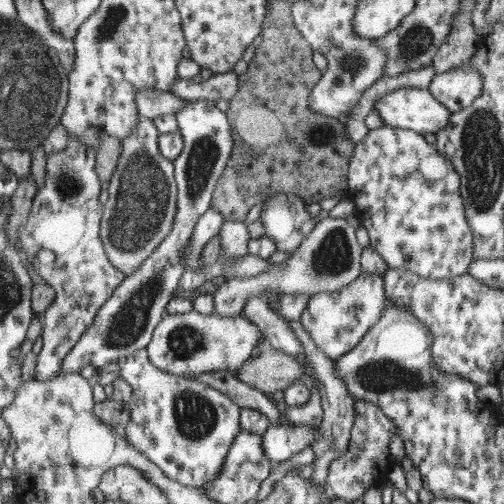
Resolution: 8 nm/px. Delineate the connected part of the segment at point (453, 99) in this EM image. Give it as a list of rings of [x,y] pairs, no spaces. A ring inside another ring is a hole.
[[[468,60],[451,72],[435,75],[428,87],[439,102],[448,106],[452,115],[470,108],[483,92],[483,78],[475,68],[476,64]]]

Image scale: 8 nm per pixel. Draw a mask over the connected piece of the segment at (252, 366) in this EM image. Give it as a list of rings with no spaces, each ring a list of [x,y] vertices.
[[[266,347],[258,357],[250,357],[235,372],[238,380],[270,396],[300,382],[298,378],[304,374],[304,362],[282,350]]]

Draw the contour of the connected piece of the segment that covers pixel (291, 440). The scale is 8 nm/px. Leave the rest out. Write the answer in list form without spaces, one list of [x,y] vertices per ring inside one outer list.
[[[280,424],[269,427],[261,435],[261,448],[269,462],[277,464],[292,458],[306,447],[310,447],[319,438],[319,424],[308,427],[307,424]]]

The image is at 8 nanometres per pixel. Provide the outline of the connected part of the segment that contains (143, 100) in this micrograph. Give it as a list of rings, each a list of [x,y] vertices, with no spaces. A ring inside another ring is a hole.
[[[150,90],[136,94],[136,102],[138,102],[139,114],[152,121],[166,114],[175,115],[178,110],[186,106],[186,101],[180,95]]]

